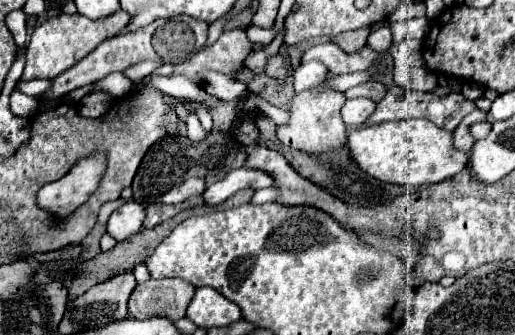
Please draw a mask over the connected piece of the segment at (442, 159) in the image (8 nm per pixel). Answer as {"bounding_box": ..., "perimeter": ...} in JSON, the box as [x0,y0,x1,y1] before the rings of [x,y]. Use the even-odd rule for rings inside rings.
{"bounding_box":[348,118,468,184],"perimeter":[[[424,118],[382,122],[356,128],[348,134],[348,146],[352,158],[364,172],[386,184],[436,184],[456,176],[468,164],[468,154],[454,148],[452,132],[442,130],[434,122],[428,122]]]}

